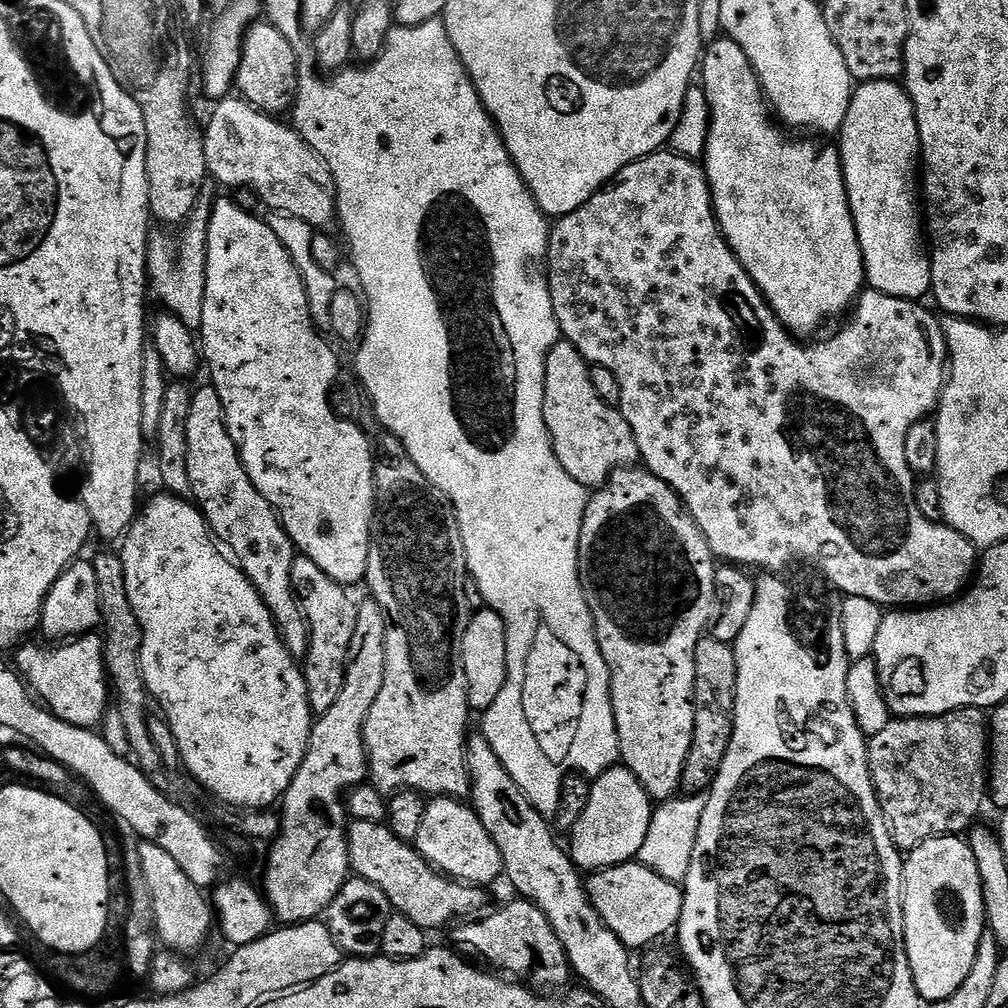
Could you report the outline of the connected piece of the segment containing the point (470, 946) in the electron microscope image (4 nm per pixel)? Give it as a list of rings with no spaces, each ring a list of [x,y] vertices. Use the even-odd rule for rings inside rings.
[[[516,898],[513,904],[504,904],[497,912],[490,912],[456,926],[461,928],[453,927],[451,947],[465,958],[481,956],[489,969],[519,978],[540,990],[560,988],[567,982],[570,977],[568,955],[558,934],[554,934],[554,926],[550,926],[546,914],[542,914],[538,906]]]

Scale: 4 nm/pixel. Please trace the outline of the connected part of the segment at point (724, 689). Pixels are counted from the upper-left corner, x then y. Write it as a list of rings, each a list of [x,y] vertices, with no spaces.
[[[711,634],[705,635],[696,647],[696,717],[694,738],[690,754],[682,772],[681,789],[689,796],[707,793],[716,780],[730,746],[736,717],[736,687],[738,686],[738,662],[736,649],[726,642],[718,642]]]

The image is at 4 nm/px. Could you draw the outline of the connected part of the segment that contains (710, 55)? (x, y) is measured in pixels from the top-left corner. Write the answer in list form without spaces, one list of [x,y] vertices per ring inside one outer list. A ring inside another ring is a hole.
[[[721,38],[703,49],[702,76],[704,72],[704,81],[702,81],[702,87],[704,97],[708,103],[710,125],[708,146],[702,157],[702,167],[712,191],[712,209],[716,211],[716,221],[720,223],[720,229],[730,246],[730,250],[734,250],[738,262],[742,262],[742,266],[750,274],[752,281],[760,287],[760,293],[771,304],[772,311],[783,322],[784,327],[797,338],[812,338],[817,335],[815,332],[827,320],[832,320],[835,316],[840,315],[843,317],[860,299],[860,293],[865,291],[866,288],[862,246],[858,242],[858,230],[854,226],[854,218],[850,210],[848,191],[844,181],[844,167],[840,161],[840,149],[836,146],[832,146],[832,148],[816,148],[816,144],[812,140],[784,140],[785,129],[770,115],[769,109],[762,99],[766,92],[765,85],[762,83],[761,77],[760,80],[756,77],[756,68],[752,65],[751,58],[744,53],[744,48],[745,45],[739,40]]]

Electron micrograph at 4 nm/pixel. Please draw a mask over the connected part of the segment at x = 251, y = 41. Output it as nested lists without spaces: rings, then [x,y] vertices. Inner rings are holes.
[[[257,22],[248,29],[240,48],[240,65],[236,71],[235,87],[252,107],[265,114],[287,113],[297,100],[300,69],[288,39],[272,24]]]

